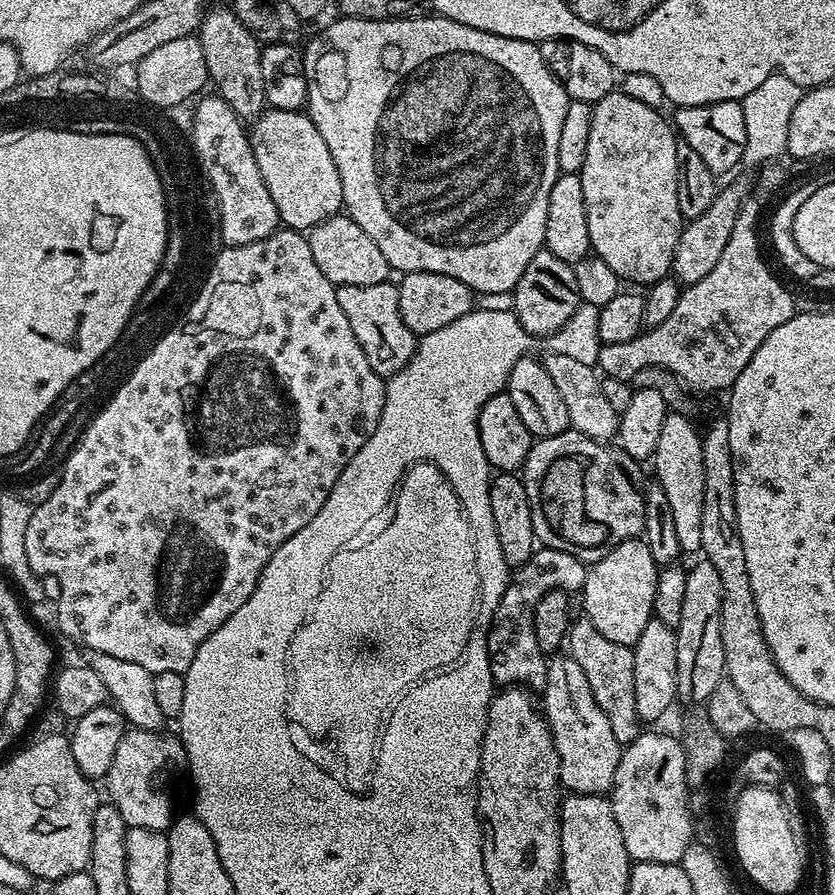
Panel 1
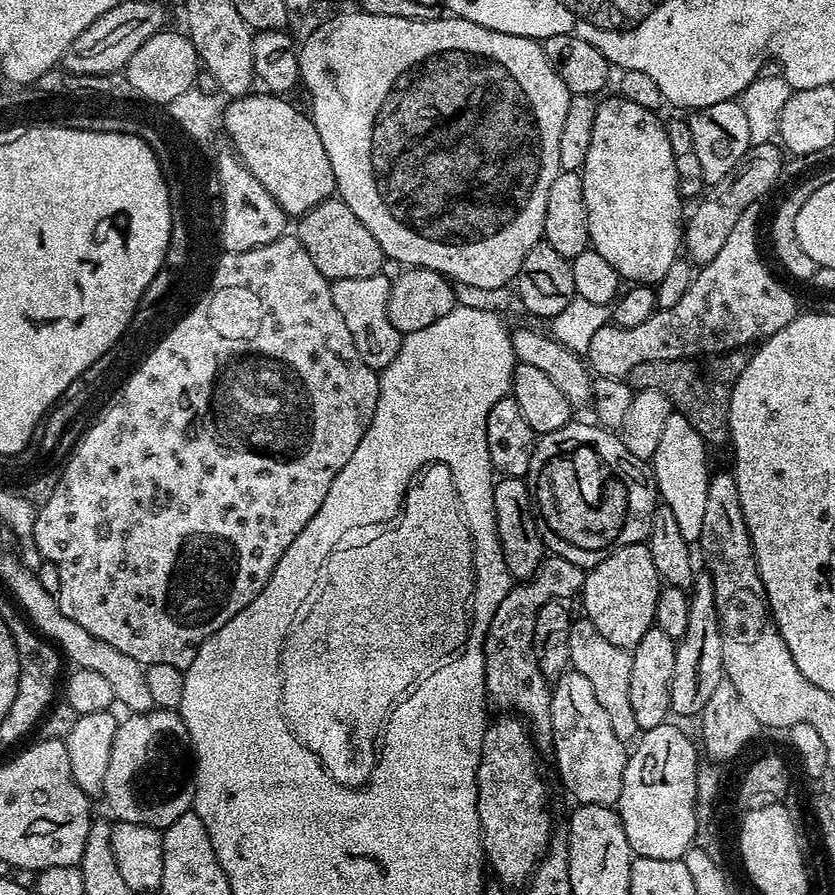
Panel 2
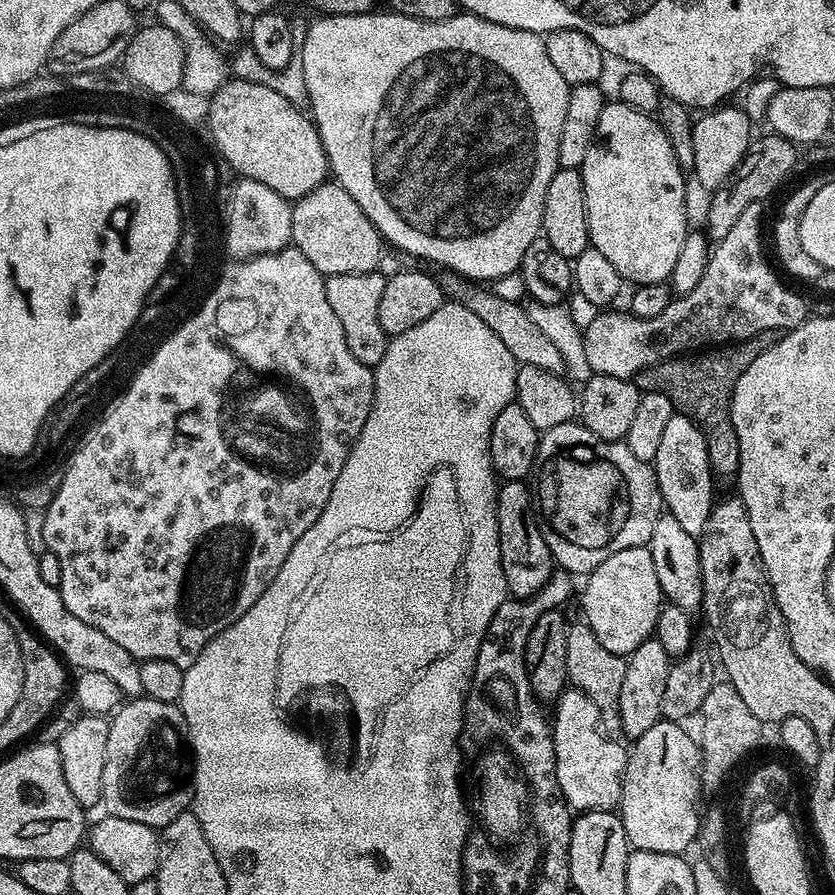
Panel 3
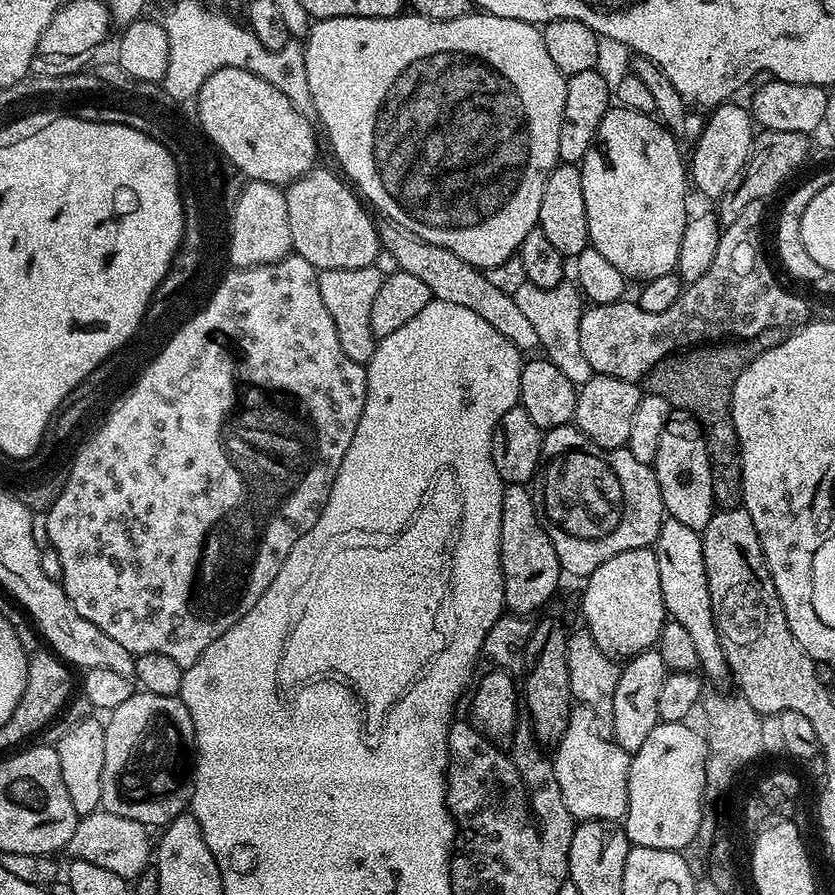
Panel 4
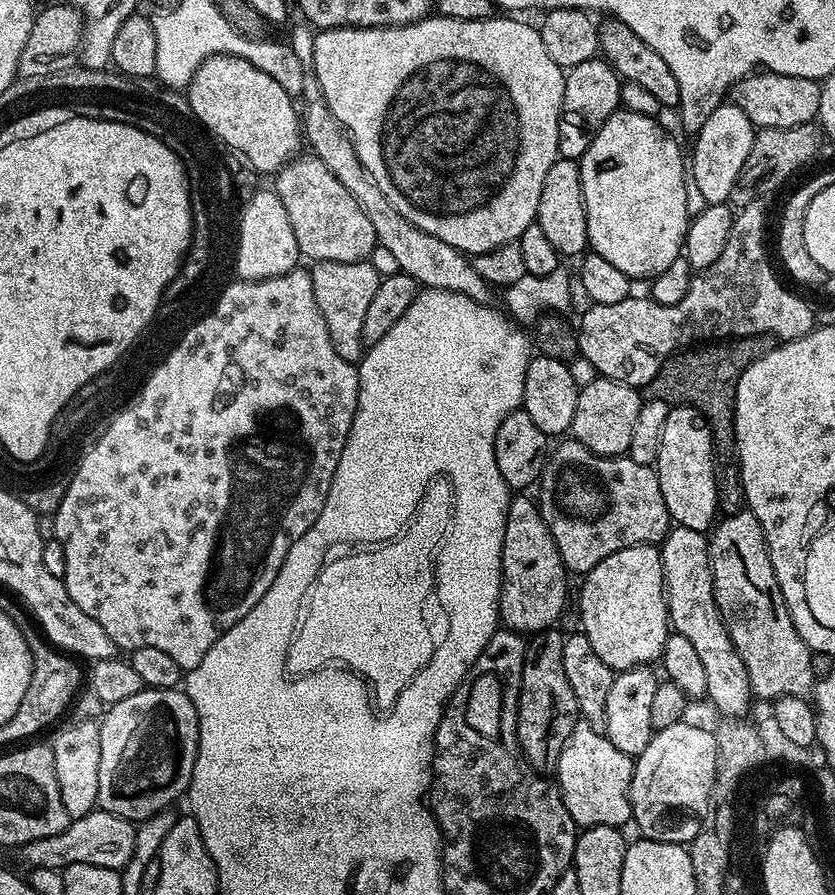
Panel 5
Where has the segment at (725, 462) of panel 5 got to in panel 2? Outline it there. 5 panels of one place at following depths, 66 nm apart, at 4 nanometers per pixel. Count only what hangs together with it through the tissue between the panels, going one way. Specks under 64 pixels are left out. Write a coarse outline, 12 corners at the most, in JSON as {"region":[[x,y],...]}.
{"region":[[749,353],[634,366],[713,449],[729,443],[732,385]]}

